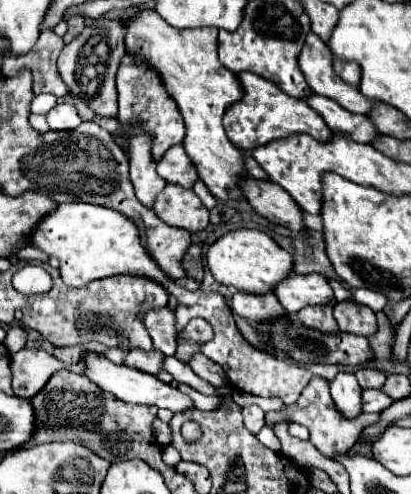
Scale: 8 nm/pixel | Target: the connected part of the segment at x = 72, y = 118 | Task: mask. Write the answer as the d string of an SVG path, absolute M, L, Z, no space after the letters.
M57 103L47 115L47 123L51 129L57 131L65 131L65 129L75 129L81 123L81 117L77 115L77 109L73 107L73 103Z

